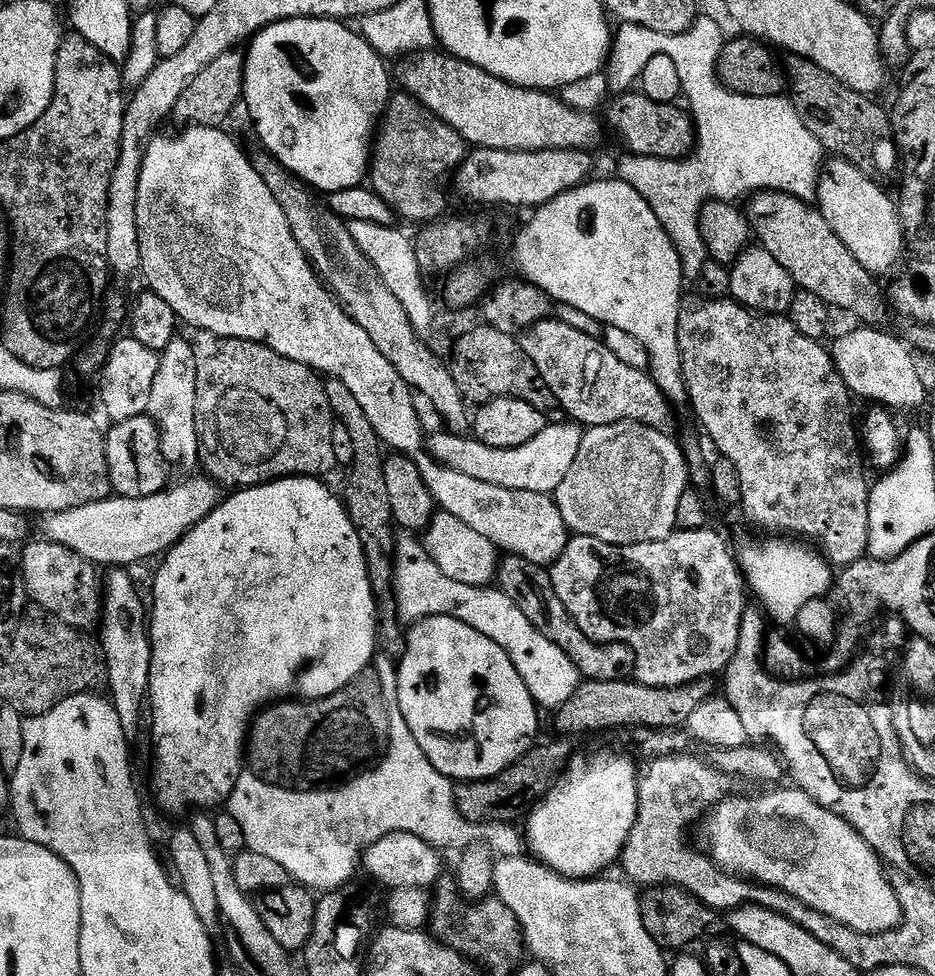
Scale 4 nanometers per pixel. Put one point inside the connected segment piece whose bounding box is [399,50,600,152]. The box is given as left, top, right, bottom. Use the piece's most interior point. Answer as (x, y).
(486, 112)

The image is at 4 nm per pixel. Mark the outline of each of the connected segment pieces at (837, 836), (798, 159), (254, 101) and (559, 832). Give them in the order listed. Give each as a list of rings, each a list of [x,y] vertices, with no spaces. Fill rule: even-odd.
[[[795,786],[787,787],[788,788],[777,787],[775,790],[764,790],[761,796],[748,797],[729,794],[725,796],[723,800],[719,800],[717,804],[712,805],[710,811],[702,820],[702,825],[704,824],[704,844],[708,847],[706,852],[712,863],[715,864],[720,871],[726,872],[730,876],[739,876],[749,882],[755,882],[766,888],[777,888],[779,892],[784,892],[787,896],[793,896],[793,898],[806,905],[810,910],[814,910],[818,914],[824,914],[826,918],[830,918],[834,922],[838,922],[842,926],[846,926],[855,932],[861,932],[862,934],[878,934],[879,932],[889,932],[890,929],[897,928],[902,919],[900,914],[900,897],[897,889],[894,886],[892,888],[891,884],[888,882],[888,876],[884,873],[885,865],[882,863],[880,857],[876,855],[875,850],[873,850],[845,820],[838,818],[838,814],[826,810],[821,801],[810,798],[801,788]]]
[[[697,19],[692,27],[676,35],[660,34],[637,24],[621,23],[618,27],[609,49],[609,87],[618,92],[631,89],[650,56],[661,55],[674,62],[683,99],[688,99],[686,108],[694,125],[691,153],[681,160],[624,154],[615,172],[646,198],[677,250],[683,249],[684,228],[697,227],[700,208],[710,200],[740,202],[753,192],[785,192],[805,202],[815,197],[822,171],[820,143],[806,130],[791,99],[780,94],[746,97],[721,84],[716,63],[726,35],[714,21]]]
[[[323,18],[279,20],[251,37],[248,56],[246,52],[242,60],[242,104],[248,107],[248,116],[264,143],[263,151],[320,194],[359,188],[365,183],[373,136],[393,91],[385,57],[374,51],[359,31],[351,32],[348,27],[339,20]]]
[[[620,752],[573,755],[555,783],[535,801],[528,816],[526,848],[545,868],[567,880],[590,880],[619,861],[636,821],[638,764],[629,756]]]

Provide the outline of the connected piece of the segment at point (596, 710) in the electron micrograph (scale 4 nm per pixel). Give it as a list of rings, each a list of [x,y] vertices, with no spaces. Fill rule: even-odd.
[[[625,678],[616,681],[594,681],[585,679],[574,690],[574,694],[563,704],[555,709],[557,733],[565,737],[580,736],[583,732],[608,732],[611,728],[628,728],[635,730],[638,728],[671,728],[679,729],[687,725],[690,714],[694,712],[702,701],[707,700],[710,695],[708,689],[709,681],[702,679],[695,684],[685,684],[683,688],[655,688],[646,686],[632,678]]]

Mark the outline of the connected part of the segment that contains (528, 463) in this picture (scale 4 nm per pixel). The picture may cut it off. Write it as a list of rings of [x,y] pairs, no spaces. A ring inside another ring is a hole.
[[[564,422],[568,424],[552,424],[549,423],[540,433],[538,433],[534,438],[530,438],[530,442],[526,442],[522,446],[518,446],[517,448],[487,448],[481,440],[475,438],[469,438],[467,440],[466,437],[460,436],[464,434],[457,434],[452,430],[443,430],[438,433],[434,433],[429,435],[426,440],[426,451],[429,456],[432,457],[433,460],[436,460],[437,463],[441,464],[443,468],[449,468],[450,470],[454,470],[458,474],[466,474],[466,478],[478,478],[478,482],[490,482],[490,486],[502,486],[506,490],[526,490],[527,492],[543,492],[545,494],[555,493],[557,484],[562,482],[562,478],[566,474],[566,470],[570,470],[570,466],[574,462],[574,458],[578,452],[578,446],[582,442],[582,438],[585,434],[585,429],[581,427],[581,425],[575,422]]]

